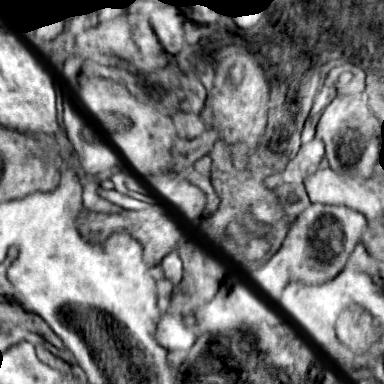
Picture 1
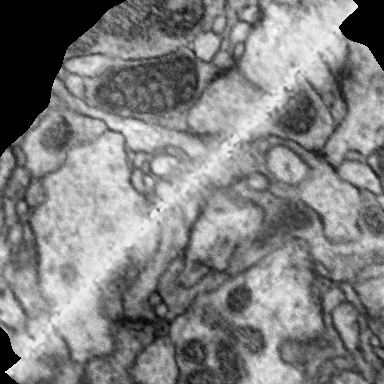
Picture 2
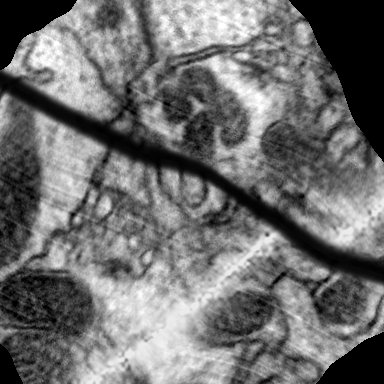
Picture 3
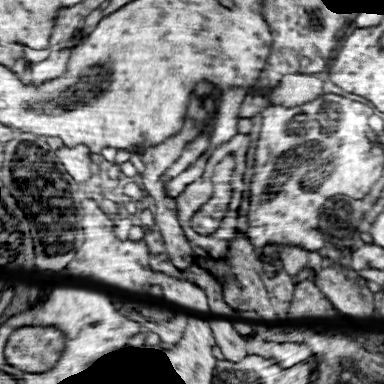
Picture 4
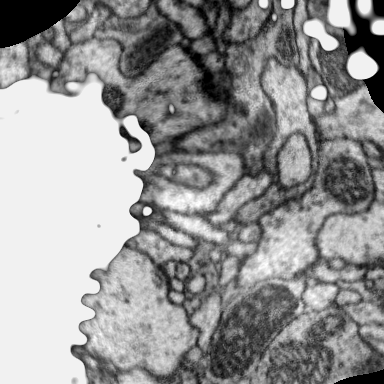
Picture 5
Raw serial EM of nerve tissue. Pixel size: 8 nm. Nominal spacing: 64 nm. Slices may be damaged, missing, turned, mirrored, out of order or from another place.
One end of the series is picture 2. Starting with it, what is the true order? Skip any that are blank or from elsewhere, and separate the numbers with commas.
2, 5, 4, 3, 1

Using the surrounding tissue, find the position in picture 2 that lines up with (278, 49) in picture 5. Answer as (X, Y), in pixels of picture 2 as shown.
(369, 231)

